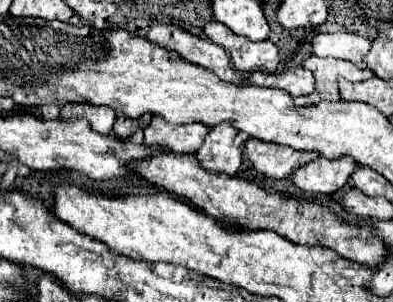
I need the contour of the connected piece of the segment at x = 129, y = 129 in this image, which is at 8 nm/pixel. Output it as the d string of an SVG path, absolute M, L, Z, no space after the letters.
M119 115L117 117L117 123L113 125L113 133L121 139L129 139L133 133L135 133L135 121L125 117L125 115Z

